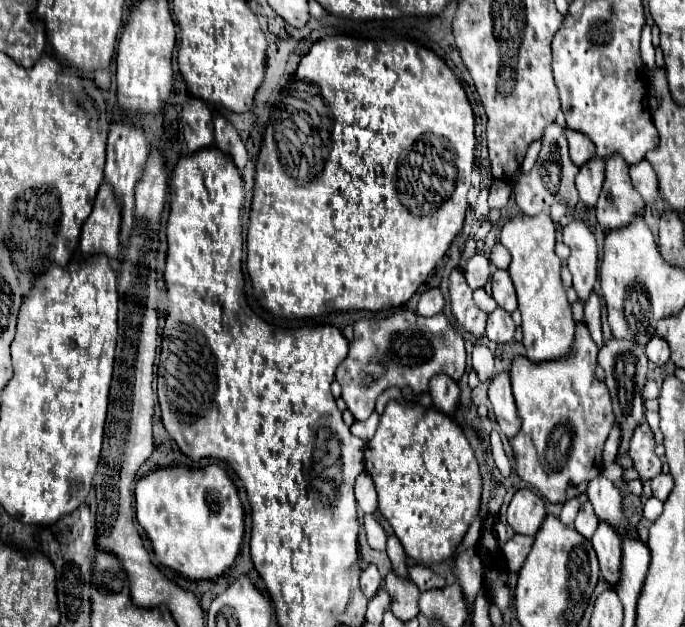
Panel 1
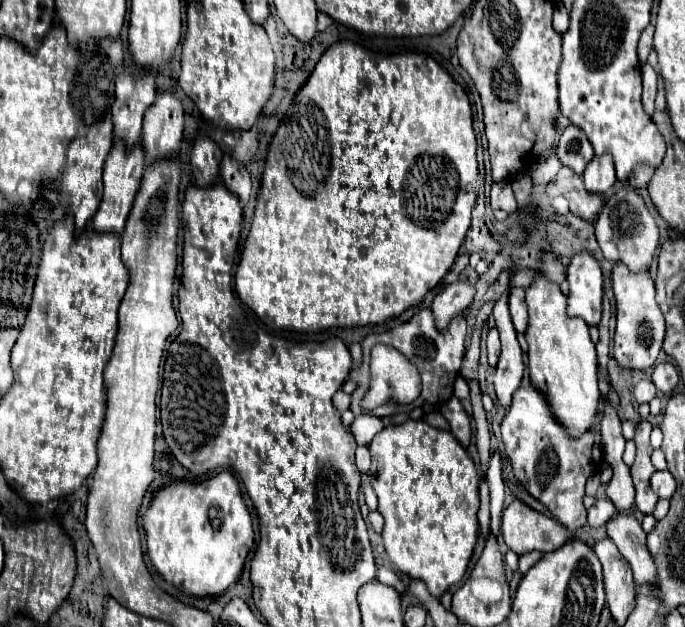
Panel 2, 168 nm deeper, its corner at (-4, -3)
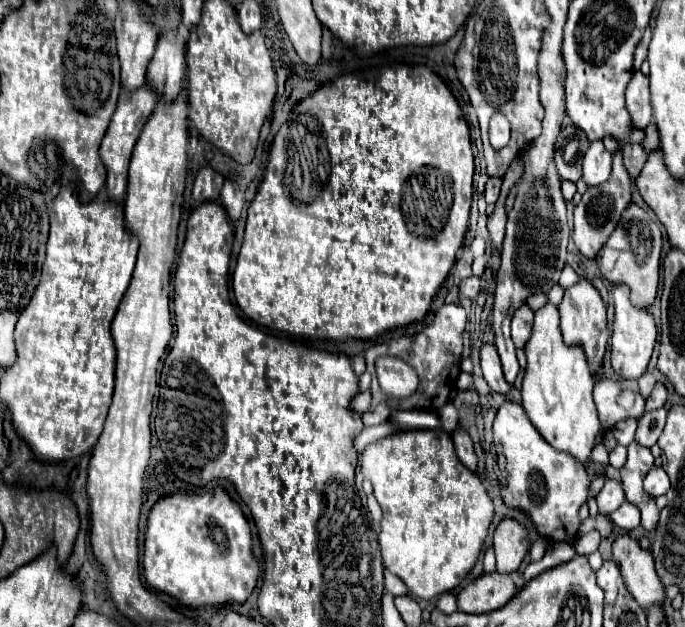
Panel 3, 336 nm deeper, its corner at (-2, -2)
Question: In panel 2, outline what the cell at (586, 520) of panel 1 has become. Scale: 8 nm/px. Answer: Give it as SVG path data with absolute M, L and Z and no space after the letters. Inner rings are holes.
M607 498L605 500L595 500L595 504L589 508L587 512L587 528L589 530L597 530L597 528L605 528L607 520L615 514L613 510L613 502L609 502Z

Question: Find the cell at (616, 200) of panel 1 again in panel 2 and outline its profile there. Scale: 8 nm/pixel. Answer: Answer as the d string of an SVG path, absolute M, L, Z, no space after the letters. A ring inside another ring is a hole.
M619 188L617 192L613 192L607 198L607 202L595 222L595 236L603 250L603 256L607 260L623 262L629 266L629 270L635 270L635 272L649 268L651 260L659 248L657 224L653 220L651 212L647 210L643 198L637 192L633 192L631 188Z

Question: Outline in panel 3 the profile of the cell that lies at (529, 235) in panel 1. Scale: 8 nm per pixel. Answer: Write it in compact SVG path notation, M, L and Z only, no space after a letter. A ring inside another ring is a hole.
M553 303L535 311L535 323L529 343L525 345L527 371L523 379L523 409L541 437L555 449L571 453L585 469L591 461L595 439L601 433L599 415L593 403L595 379L589 373L583 349L567 347L559 331L559 313Z

